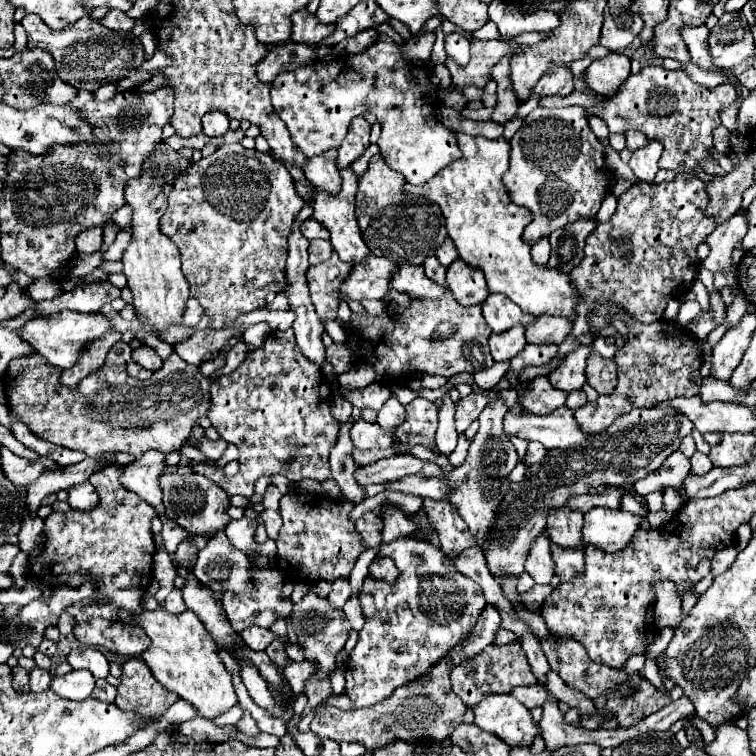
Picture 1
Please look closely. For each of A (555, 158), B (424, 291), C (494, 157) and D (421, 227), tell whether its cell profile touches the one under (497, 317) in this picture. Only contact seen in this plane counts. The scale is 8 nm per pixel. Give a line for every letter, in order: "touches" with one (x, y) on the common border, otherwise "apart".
A: apart
B: apart
C: touches (514, 302)
D: apart

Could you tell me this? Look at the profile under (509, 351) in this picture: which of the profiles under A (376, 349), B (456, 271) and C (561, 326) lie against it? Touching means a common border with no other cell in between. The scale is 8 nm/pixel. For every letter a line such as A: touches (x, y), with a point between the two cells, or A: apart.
A: touches (489, 349)
B: apart
C: touches (526, 335)

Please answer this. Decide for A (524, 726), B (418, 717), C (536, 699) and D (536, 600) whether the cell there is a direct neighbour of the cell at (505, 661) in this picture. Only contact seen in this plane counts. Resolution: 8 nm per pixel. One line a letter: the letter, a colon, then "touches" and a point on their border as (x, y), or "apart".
A: touches (488, 695)
B: touches (454, 691)
C: touches (528, 685)
D: apart

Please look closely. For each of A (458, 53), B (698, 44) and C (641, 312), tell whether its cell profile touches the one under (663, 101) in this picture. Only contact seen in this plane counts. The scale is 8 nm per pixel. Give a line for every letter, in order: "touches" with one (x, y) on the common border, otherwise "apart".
A: apart
B: touches (730, 84)
C: touches (683, 172)

